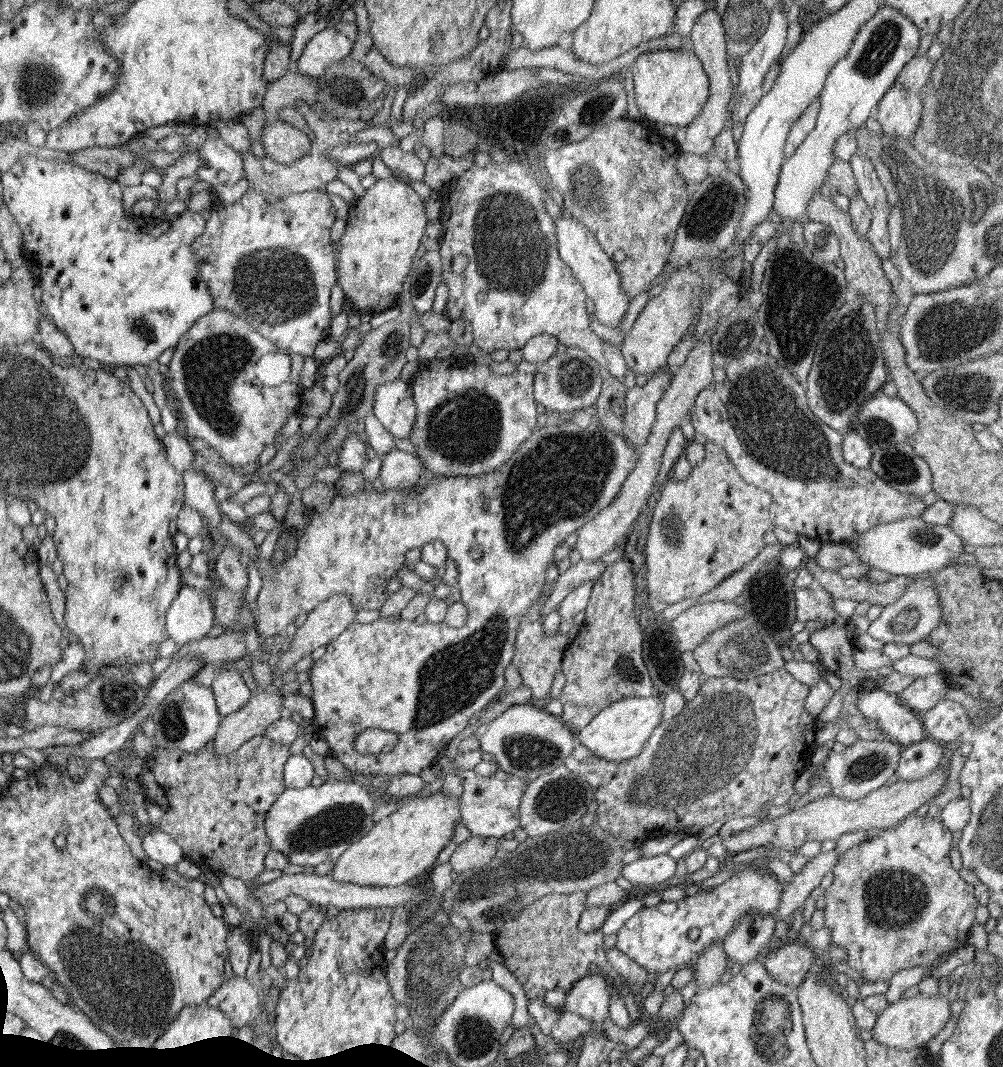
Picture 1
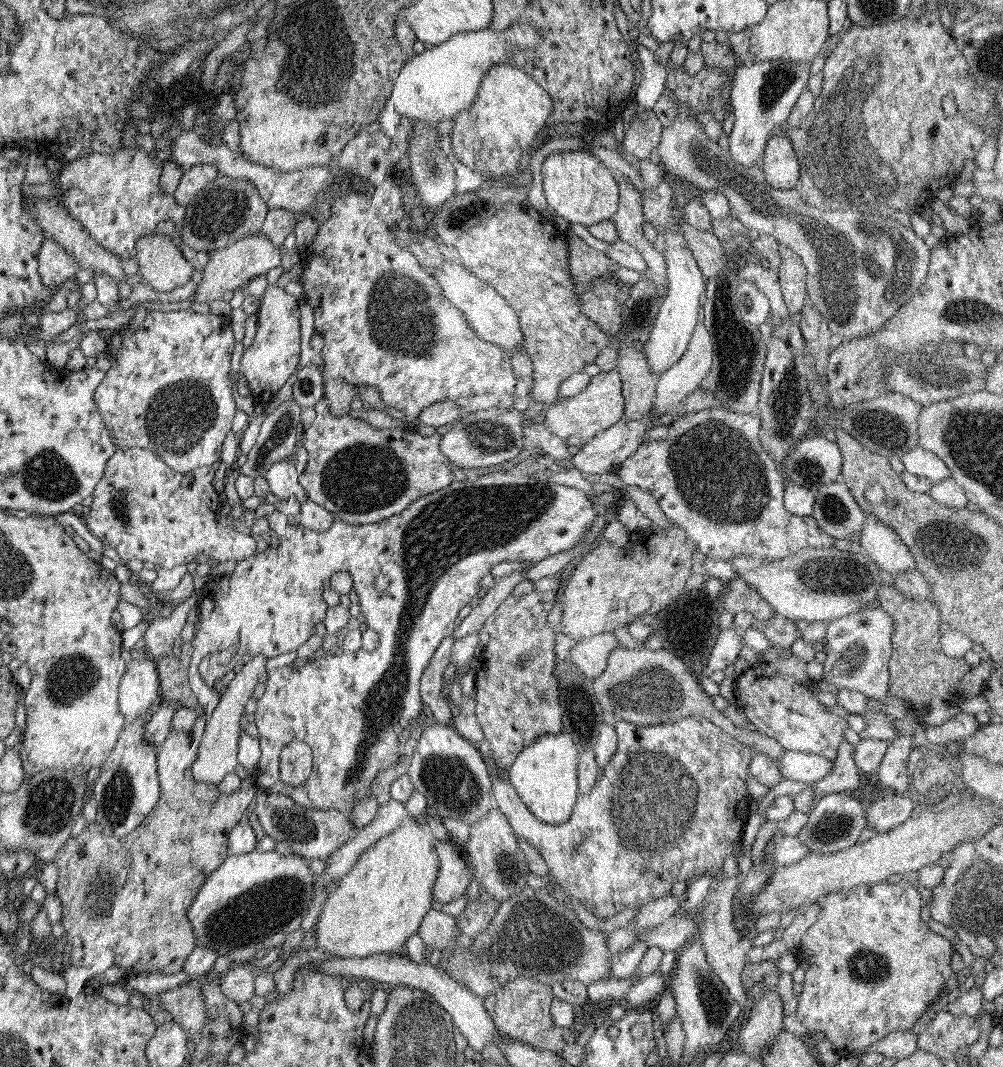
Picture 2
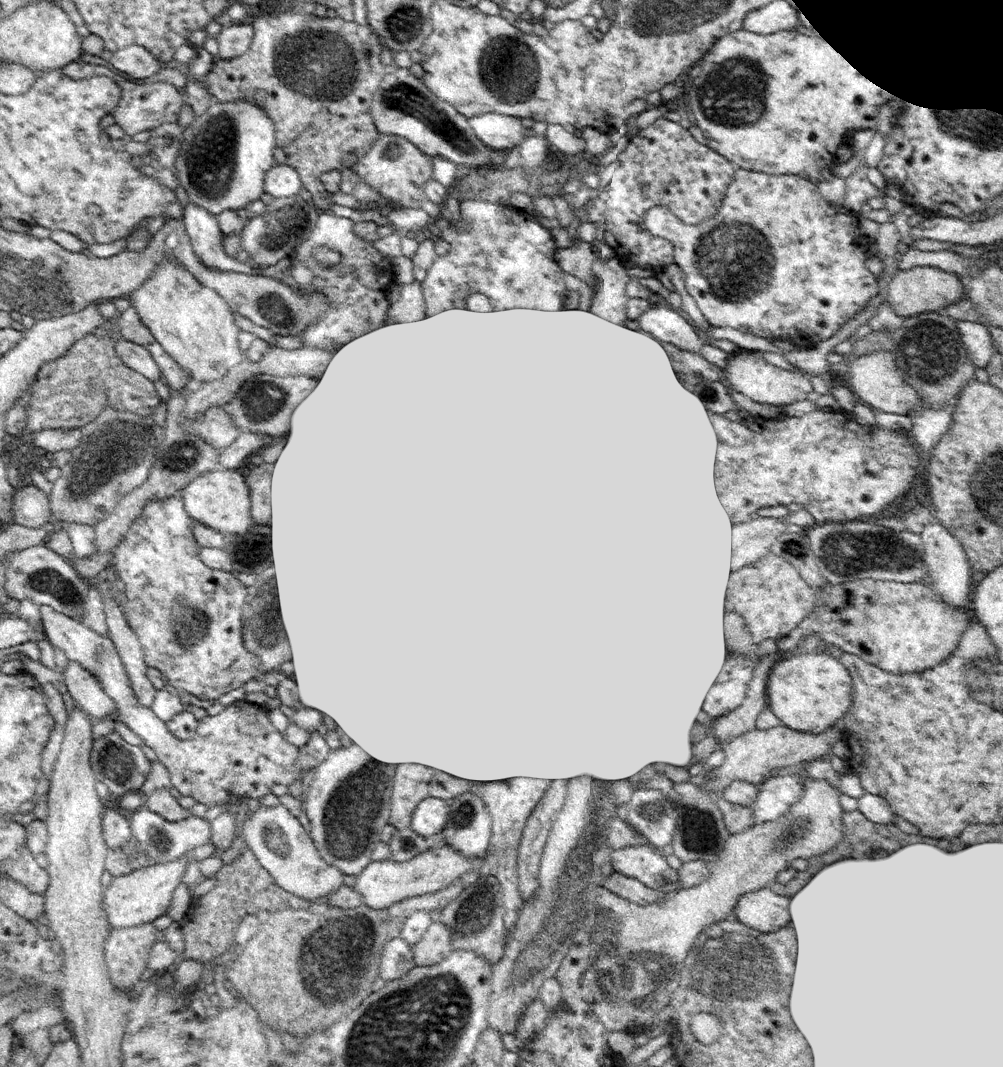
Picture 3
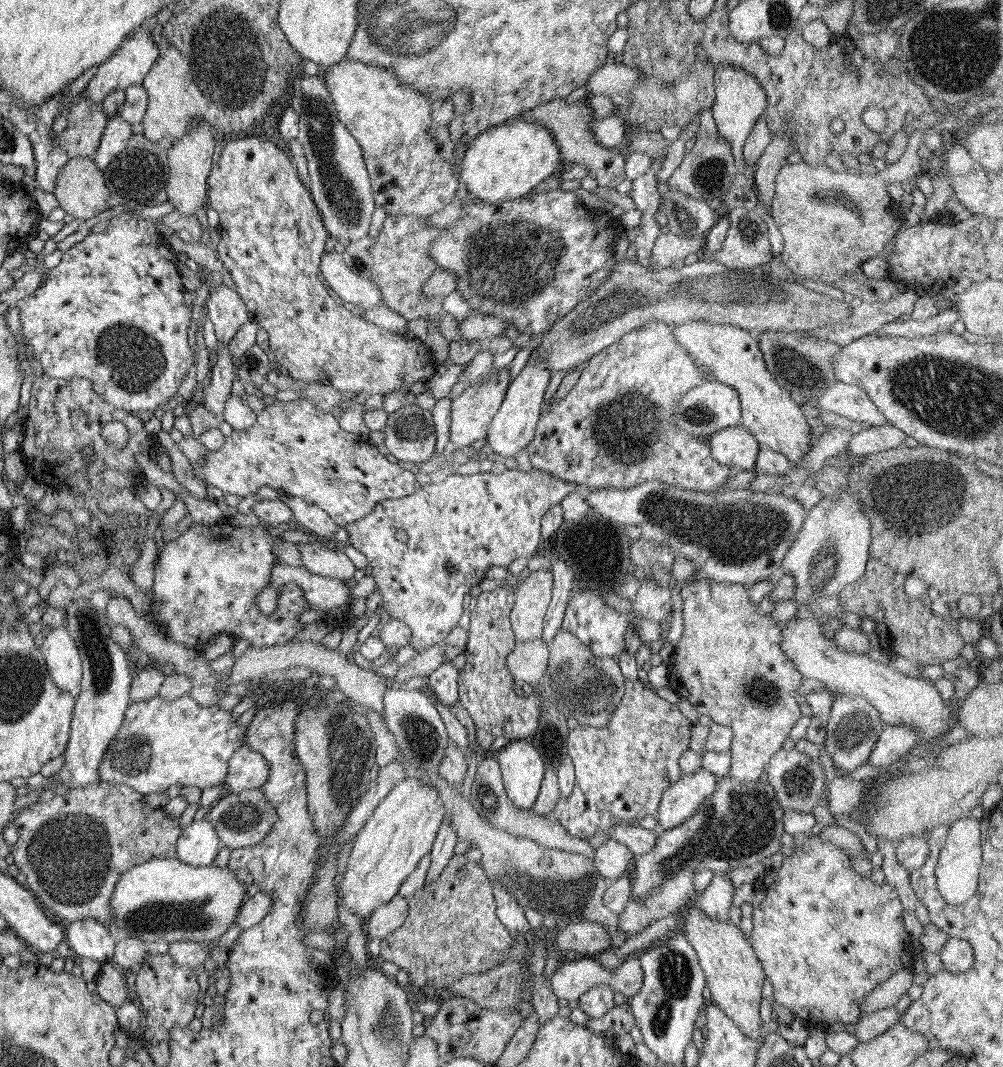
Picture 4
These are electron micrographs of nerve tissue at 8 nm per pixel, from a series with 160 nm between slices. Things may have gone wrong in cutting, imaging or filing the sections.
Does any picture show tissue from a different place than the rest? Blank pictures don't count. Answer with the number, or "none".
none

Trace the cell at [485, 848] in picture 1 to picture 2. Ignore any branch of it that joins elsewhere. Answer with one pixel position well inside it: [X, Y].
[439, 929]

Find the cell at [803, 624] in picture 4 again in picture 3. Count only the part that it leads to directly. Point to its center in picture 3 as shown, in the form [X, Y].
[134, 900]

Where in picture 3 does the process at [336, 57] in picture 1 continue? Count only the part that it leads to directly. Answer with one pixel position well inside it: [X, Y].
[980, 348]

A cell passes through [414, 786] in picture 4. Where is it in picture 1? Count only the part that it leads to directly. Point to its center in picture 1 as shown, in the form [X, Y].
[403, 846]

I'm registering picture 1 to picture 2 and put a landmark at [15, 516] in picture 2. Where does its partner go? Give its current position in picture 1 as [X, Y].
[80, 364]

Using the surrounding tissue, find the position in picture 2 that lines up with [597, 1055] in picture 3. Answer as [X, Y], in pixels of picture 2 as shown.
[959, 260]

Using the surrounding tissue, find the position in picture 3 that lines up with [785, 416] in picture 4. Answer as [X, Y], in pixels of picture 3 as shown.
[444, 870]

